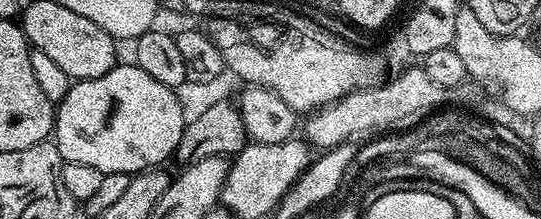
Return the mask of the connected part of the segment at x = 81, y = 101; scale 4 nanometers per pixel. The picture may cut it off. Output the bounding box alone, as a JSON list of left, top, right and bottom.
[54,63,186,174]

